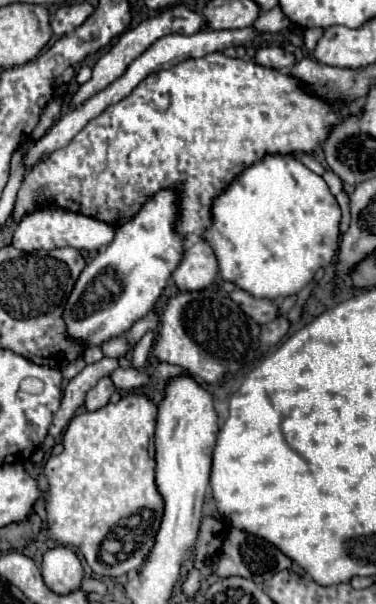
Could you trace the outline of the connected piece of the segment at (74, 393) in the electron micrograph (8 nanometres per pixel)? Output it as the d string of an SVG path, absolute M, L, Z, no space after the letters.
M102 358L100 362L94 362L94 364L88 364L76 378L72 378L68 382L68 386L64 388L64 396L62 396L62 404L60 404L60 410L54 414L54 420L50 424L50 430L48 434L52 438L60 438L64 428L68 426L70 418L76 414L78 408L82 408L84 404L84 396L86 392L104 376L112 374L114 370L118 368L118 360L116 358Z

